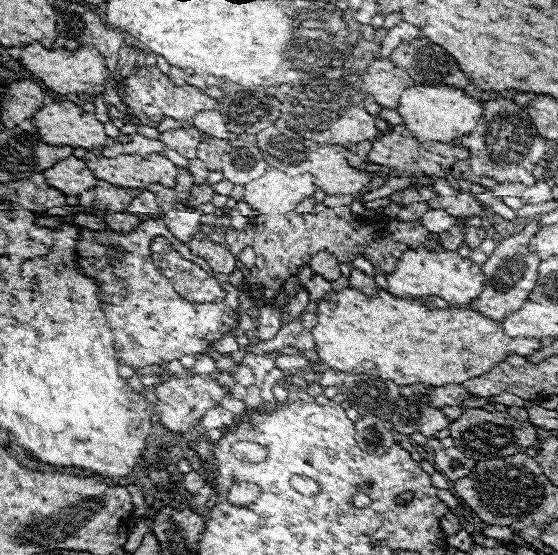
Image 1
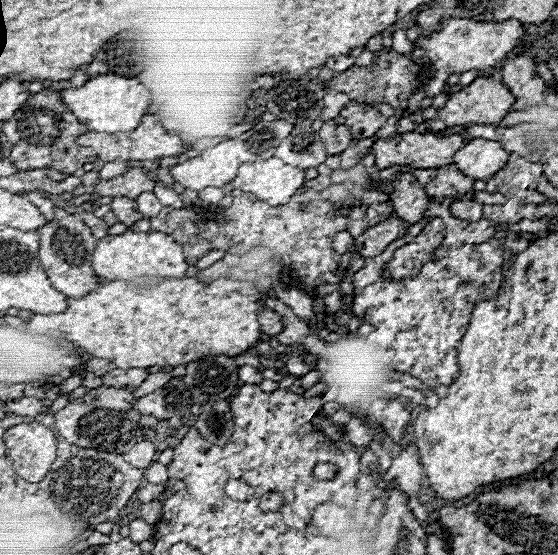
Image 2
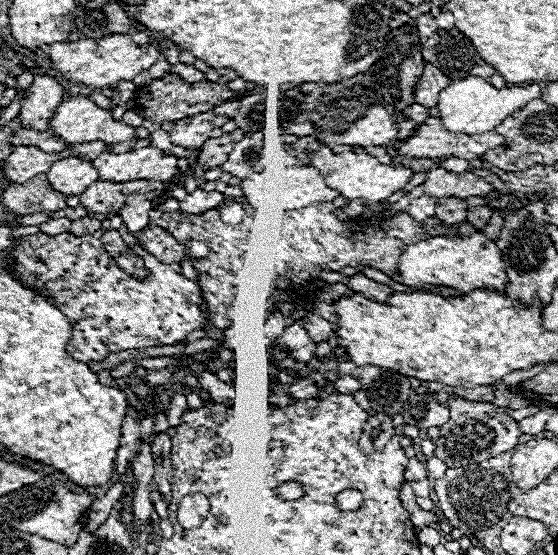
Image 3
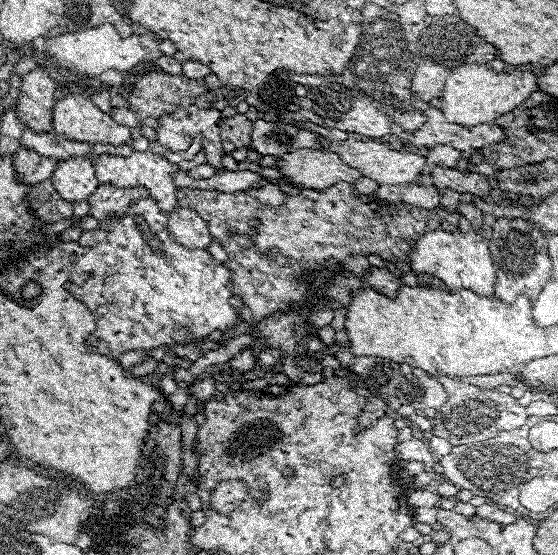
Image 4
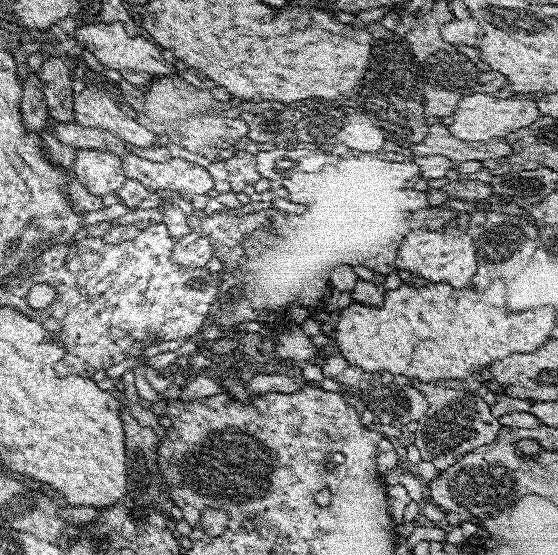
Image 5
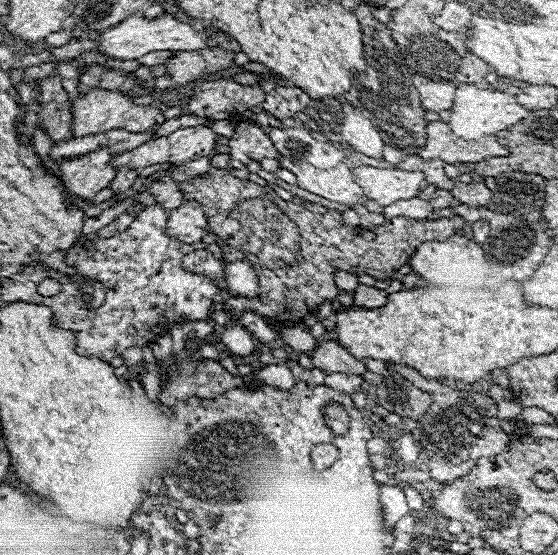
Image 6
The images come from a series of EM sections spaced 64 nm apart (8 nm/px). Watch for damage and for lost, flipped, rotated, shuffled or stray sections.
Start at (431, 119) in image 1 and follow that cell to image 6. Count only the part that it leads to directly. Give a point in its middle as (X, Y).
(478, 113)

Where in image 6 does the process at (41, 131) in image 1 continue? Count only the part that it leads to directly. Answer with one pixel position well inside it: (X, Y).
(95, 112)

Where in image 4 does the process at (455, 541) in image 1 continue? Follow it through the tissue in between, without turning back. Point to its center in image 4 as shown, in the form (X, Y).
(420, 500)

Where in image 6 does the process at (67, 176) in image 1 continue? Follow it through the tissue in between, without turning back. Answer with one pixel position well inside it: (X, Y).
(88, 177)

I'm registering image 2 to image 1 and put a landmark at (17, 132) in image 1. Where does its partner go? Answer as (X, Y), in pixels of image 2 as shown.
(534, 112)

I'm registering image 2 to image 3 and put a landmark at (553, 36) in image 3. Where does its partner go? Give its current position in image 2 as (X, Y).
(19, 31)

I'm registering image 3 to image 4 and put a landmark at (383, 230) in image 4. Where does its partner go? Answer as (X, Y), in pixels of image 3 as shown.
(365, 247)

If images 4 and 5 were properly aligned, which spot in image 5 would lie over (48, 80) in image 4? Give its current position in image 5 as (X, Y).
(61, 68)

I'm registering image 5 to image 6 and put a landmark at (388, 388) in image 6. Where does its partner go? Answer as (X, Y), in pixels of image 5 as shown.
(394, 395)

